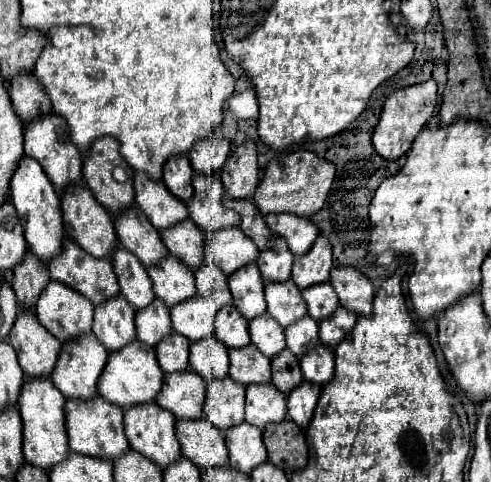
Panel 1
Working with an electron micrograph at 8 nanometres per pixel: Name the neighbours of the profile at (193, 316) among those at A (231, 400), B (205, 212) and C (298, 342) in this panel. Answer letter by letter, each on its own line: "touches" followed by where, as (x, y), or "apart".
A: apart
B: apart
C: apart

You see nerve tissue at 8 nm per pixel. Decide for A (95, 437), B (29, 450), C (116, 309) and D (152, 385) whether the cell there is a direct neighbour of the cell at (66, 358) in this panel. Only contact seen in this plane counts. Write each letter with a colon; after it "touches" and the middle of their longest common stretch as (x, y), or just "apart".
A: touches (81, 398)
B: touches (57, 388)
C: touches (99, 340)
D: touches (101, 372)

